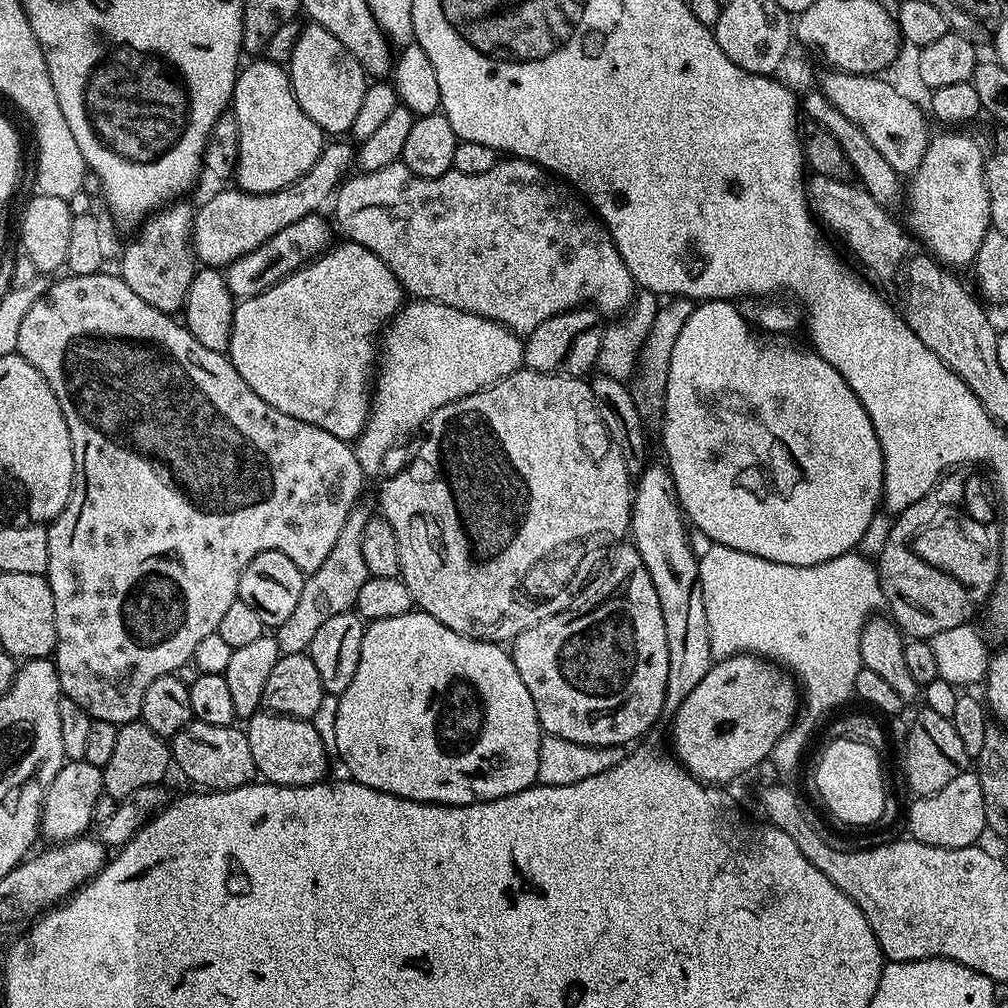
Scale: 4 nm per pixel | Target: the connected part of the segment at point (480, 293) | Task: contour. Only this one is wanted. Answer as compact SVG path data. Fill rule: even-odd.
M500 158L493 168L486 170L486 174L462 174L451 171L438 178L416 176L408 171L403 162L397 162L390 166L382 166L382 170L354 174L345 179L334 193L335 204L335 227L339 231L341 228L348 235L345 237L351 243L362 246L370 250L370 254L382 258L382 262L394 274L394 278L398 278L398 282L409 297L433 300L442 306L454 306L454 310L466 310L470 314L478 314L482 318L493 320L496 324L504 325L521 338L526 338L531 332L538 330L538 326L542 326L542 322L546 322L551 316L571 312L572 309L581 306L591 306L601 314L623 313L638 291L636 280L630 274L630 270L626 270L626 262L622 262L622 256L618 254L618 248L614 246L607 228L595 215L586 211L585 201L567 183L553 176L547 168L541 168L539 164L529 160Z

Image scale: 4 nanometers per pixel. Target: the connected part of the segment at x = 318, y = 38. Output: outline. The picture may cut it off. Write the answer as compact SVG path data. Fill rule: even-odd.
M311 22L305 23L294 42L294 52L290 54L286 71L294 98L298 98L298 106L306 110L308 117L314 118L325 134L347 133L351 129L370 80L354 54L350 54L350 50L346 50L330 30Z

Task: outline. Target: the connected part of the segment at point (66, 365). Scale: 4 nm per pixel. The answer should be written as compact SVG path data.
M99 271L81 276L71 274L63 276L65 277L62 280L53 279L41 297L34 302L30 310L27 310L26 316L22 320L22 326L19 327L16 346L18 355L26 358L26 362L30 362L30 366L34 366L34 370L38 370L38 374L42 374L42 378L46 378L50 390L54 390L54 398L58 398L58 406L62 406L62 418L66 418L66 426L70 430L70 446L74 450L72 493L68 499L68 505L62 510L62 514L51 521L48 528L50 562L46 575L50 582L50 590L54 594L54 618L58 630L54 663L60 679L60 691L67 699L78 702L78 706L82 706L82 710L86 710L93 720L110 722L119 726L133 723L139 717L142 710L142 698L146 698L146 686L150 686L150 682L154 682L154 678L173 675L178 670L178 666L191 661L198 642L202 642L202 638L206 638L206 634L214 634L218 630L218 622L222 622L230 602L234 602L238 598L236 591L240 581L240 572L246 570L246 566L259 552L279 550L282 554L286 554L286 558L290 558L294 562L294 566L298 566L298 570L302 570L305 574L316 572L318 566L322 566L322 562L326 562L326 558L330 558L330 550L334 550L334 542L338 542L338 534L342 534L342 526L346 526L346 518L350 518L353 508L361 499L360 491L364 488L366 473L362 470L362 466L358 466L356 449L349 441L334 438L334 434L330 434L310 422L290 418L290 414L282 414L282 410L274 410L274 406L262 402L262 398L258 398L258 394L254 394L254 390L250 390L250 386L246 386L246 382L242 382L242 374L238 374L238 370L234 370L231 360L225 353L206 350L206 346L202 346L202 342L198 342L198 338L191 336L179 319L150 306L150 302L142 302L142 298L138 298L138 294L134 294L134 290L130 290L130 286L126 286L122 277L110 278L109 275Z

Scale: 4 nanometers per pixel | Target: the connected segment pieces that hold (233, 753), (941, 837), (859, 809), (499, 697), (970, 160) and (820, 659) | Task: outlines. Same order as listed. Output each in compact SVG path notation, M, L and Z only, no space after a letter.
M193 719L178 734L171 737L170 751L172 763L188 780L204 790L225 792L238 786L246 786L257 779L254 766L254 754L250 754L250 742L247 731L236 729L236 726L210 726L206 722Z
M975 771L958 774L938 794L918 796L908 808L908 832L913 840L939 848L970 848L986 832L982 787Z
M849 740L827 741L824 753L816 764L816 792L824 799L828 812L844 824L872 824L884 816L884 768L880 765L880 756L875 747L862 742Z
M419 610L407 612L398 618L371 621L364 630L358 670L354 670L350 686L339 693L338 718L334 718L334 752L340 755L341 762L348 767L347 775L357 784L365 784L391 796L400 796L403 800L417 800L420 804L479 804L482 800L497 800L518 794L537 783L538 752L542 737L538 710L534 710L534 698L530 698L530 690L526 690L526 682L522 682L511 655L500 648L503 647L491 640L475 640L458 634L450 630L450 626L442 626L442 622Z
M944 130L941 136L933 135L928 141L928 153L922 158L922 162L918 166L918 170L913 172L910 177L910 183L912 185L907 185L906 188L906 204L908 200L908 216L912 219L912 228L910 227L910 232L913 237L931 255L935 256L941 264L947 266L952 270L960 270L963 264L971 265L975 261L976 255L978 254L978 246L982 246L982 238L986 238L986 234L992 228L992 219L990 218L990 194L986 190L986 182L984 181L984 161L986 159L986 152L980 149L980 144L972 136L967 136L964 130Z
M712 544L706 554L702 554L700 561L700 585L702 586L702 602L706 606L706 626L710 626L710 650L712 651L713 661L725 660L731 656L741 654L751 654L762 656L766 660L771 660L783 666L798 681L799 691L802 693L802 714L797 715L793 725L786 734L774 746L770 760L776 763L776 768L780 772L792 772L800 764L800 755L804 752L804 747L808 744L808 731L816 724L819 716L827 714L831 708L836 708L847 696L853 695L856 679L861 670L860 663L860 639L864 633L864 623L873 614L879 613L885 607L884 591L880 585L880 574L875 563L872 564L864 556L859 556L859 551L853 550L842 554L838 558L830 558L821 564L814 566L790 566L782 562L770 562L766 558L758 558L754 554L746 554L742 550L734 550L730 546Z

